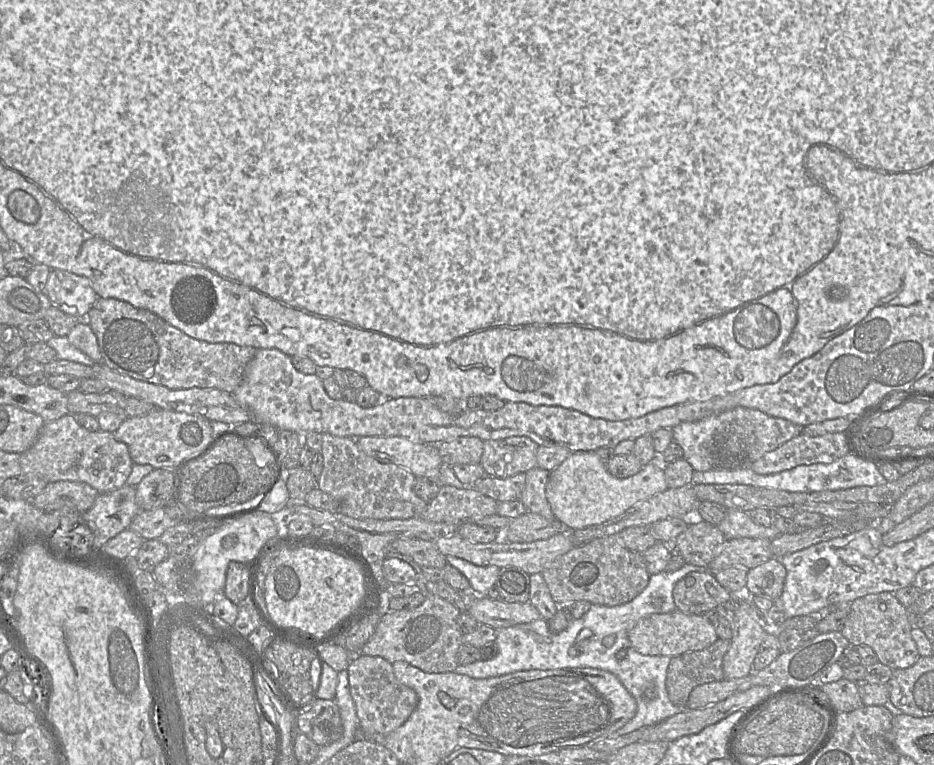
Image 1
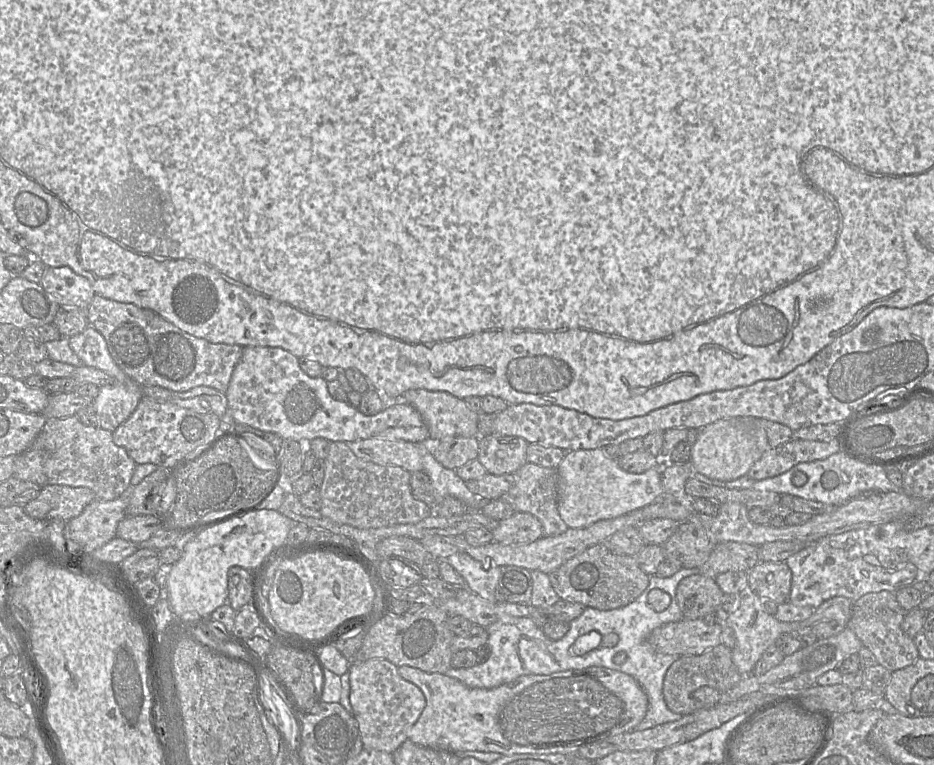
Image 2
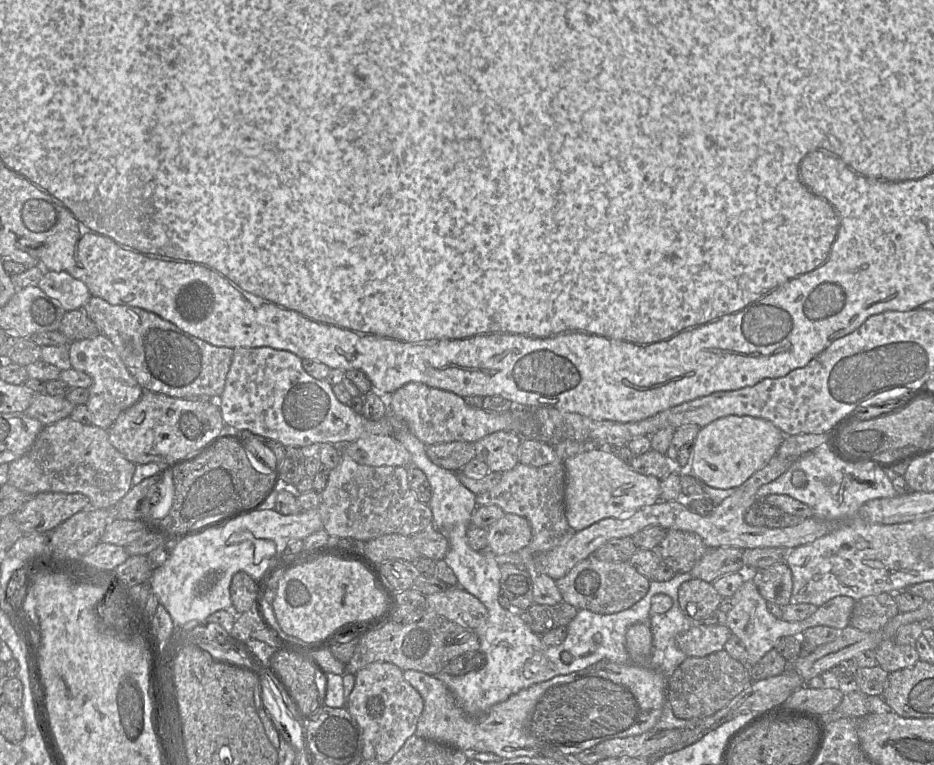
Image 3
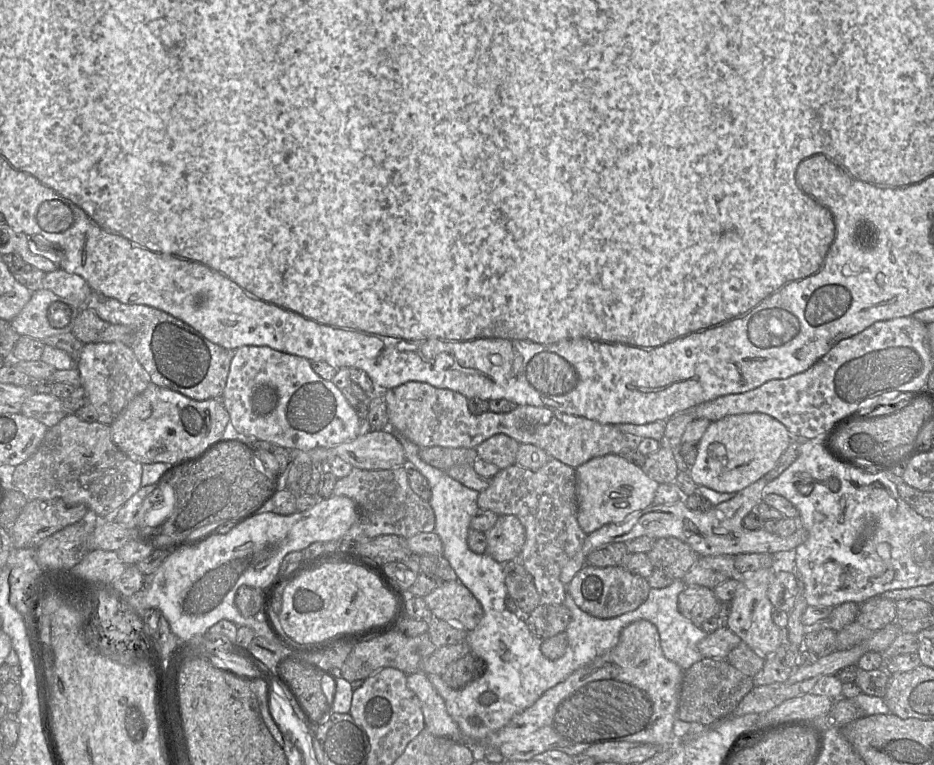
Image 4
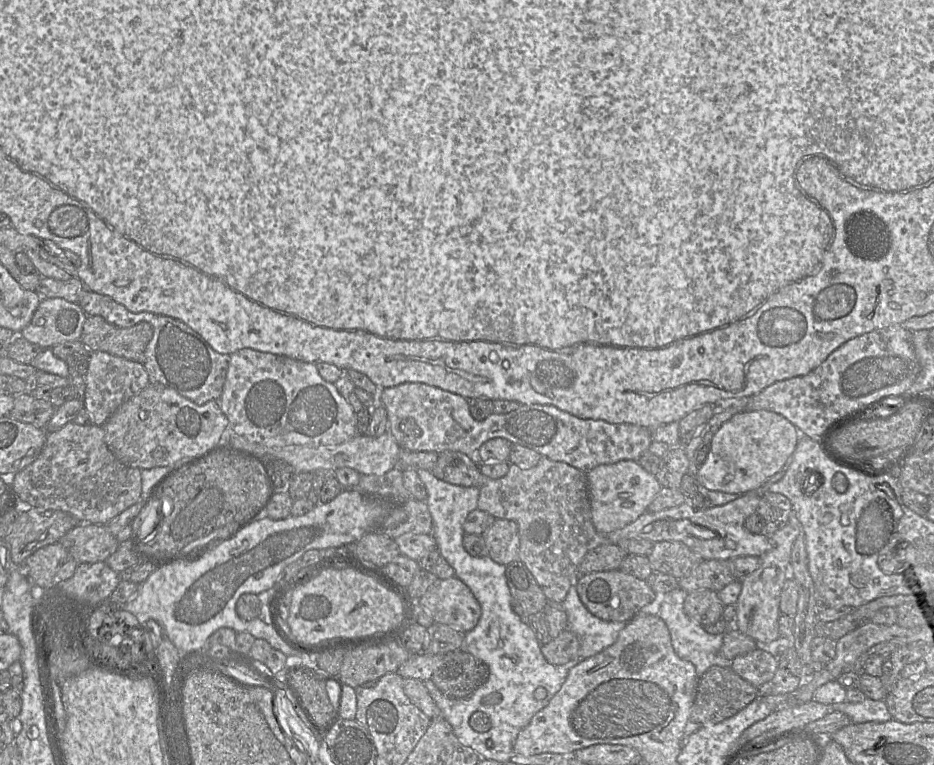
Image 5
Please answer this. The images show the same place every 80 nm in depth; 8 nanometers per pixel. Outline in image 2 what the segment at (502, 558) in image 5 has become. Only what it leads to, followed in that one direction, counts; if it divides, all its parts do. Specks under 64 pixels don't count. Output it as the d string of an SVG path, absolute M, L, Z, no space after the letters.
M516 512L499 521L492 534L494 542L502 545L526 545L543 537L543 527L532 514Z

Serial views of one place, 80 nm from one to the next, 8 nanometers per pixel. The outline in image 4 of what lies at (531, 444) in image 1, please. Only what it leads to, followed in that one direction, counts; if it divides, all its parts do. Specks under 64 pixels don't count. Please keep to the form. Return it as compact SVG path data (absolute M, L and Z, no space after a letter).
M496 434L479 444L475 450L478 458L505 469L516 463L520 443L506 434Z

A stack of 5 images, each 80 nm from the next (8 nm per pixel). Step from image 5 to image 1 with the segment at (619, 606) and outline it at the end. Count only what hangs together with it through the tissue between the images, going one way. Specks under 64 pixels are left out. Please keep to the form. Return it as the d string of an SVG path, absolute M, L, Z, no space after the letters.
M608 536L574 546L541 574L558 605L587 601L603 606L619 606L633 600L649 583L650 574L642 554L624 547L616 536Z

